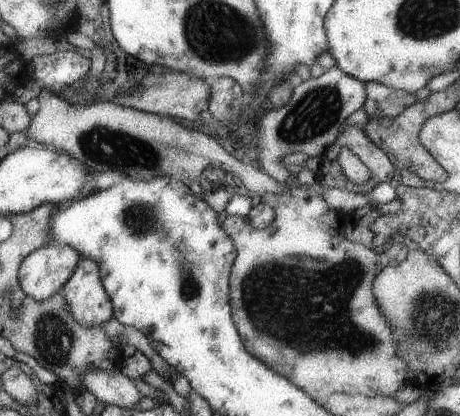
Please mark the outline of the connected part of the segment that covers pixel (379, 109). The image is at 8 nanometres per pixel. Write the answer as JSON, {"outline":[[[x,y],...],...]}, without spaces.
{"outline":[[[370,81],[366,83],[367,99],[364,110],[370,117],[395,117],[408,105],[418,100],[416,94],[395,89],[385,84]]]}

